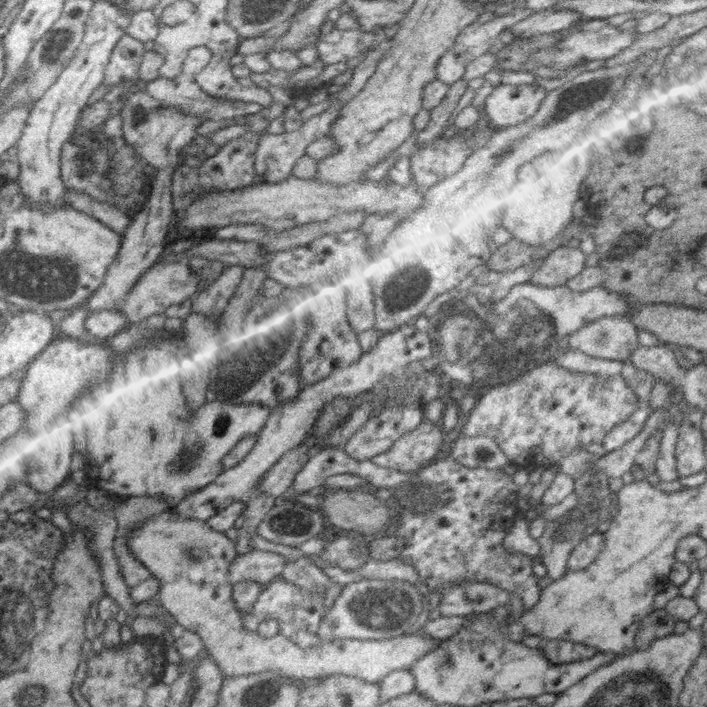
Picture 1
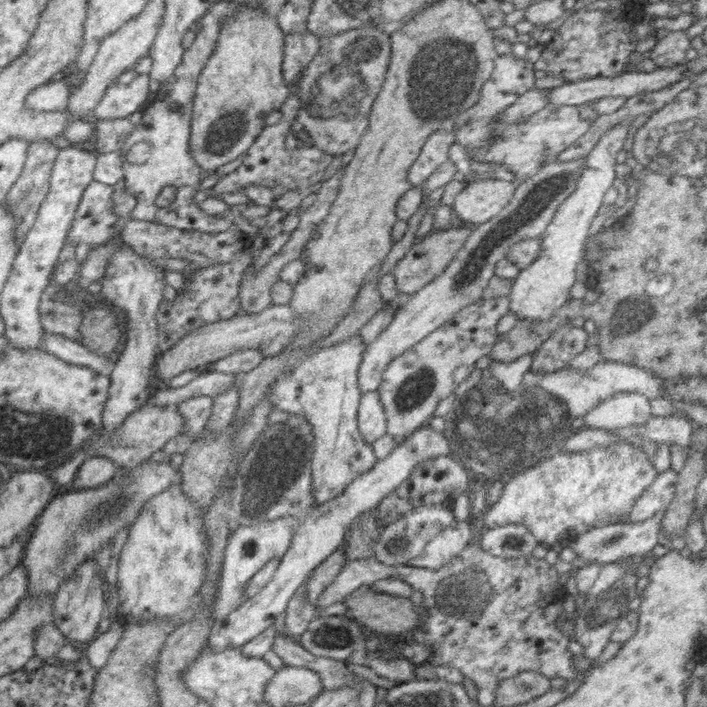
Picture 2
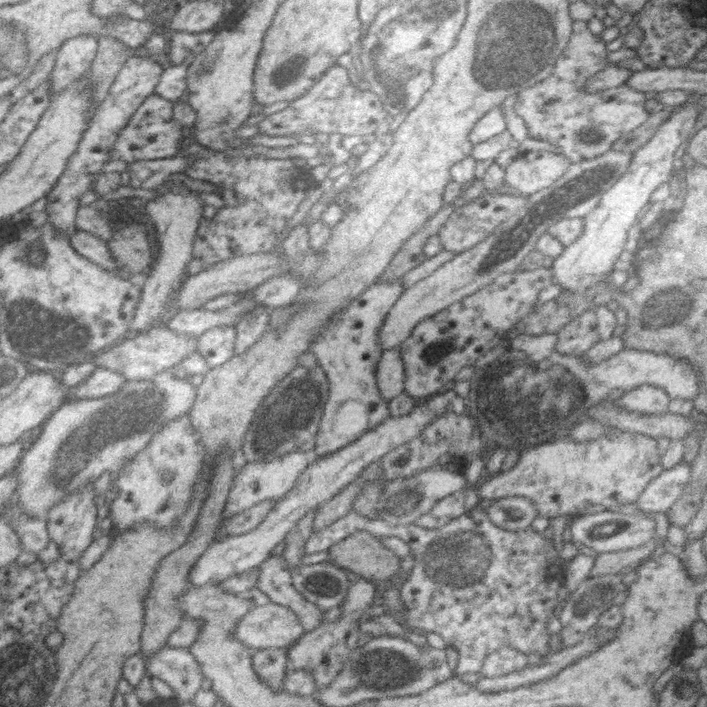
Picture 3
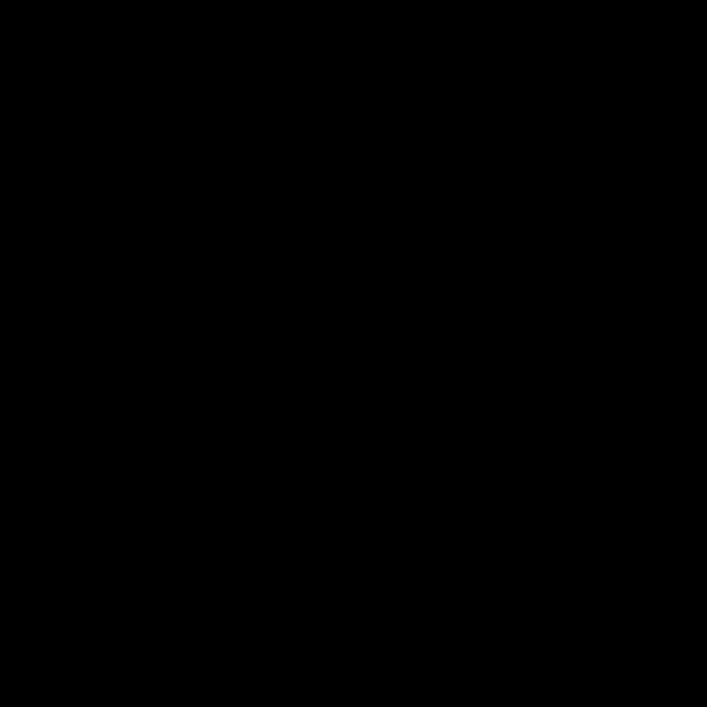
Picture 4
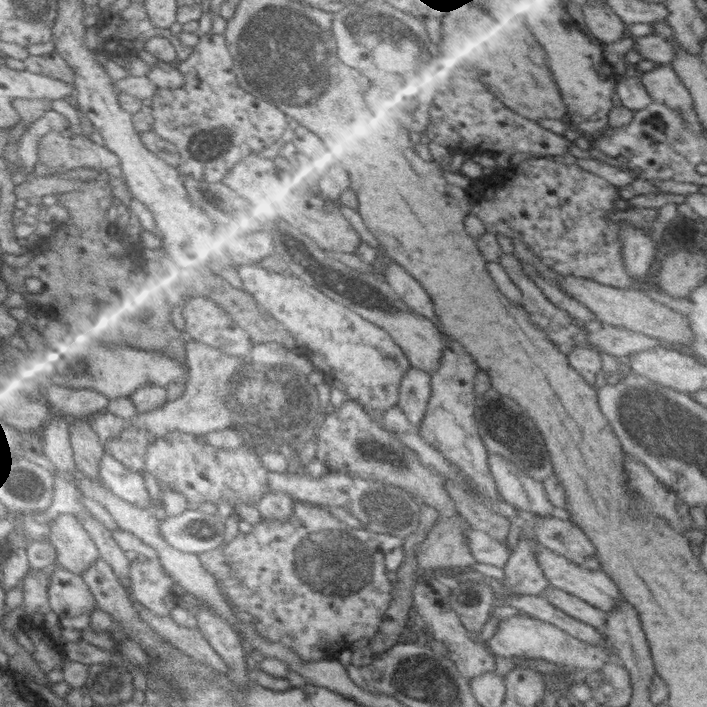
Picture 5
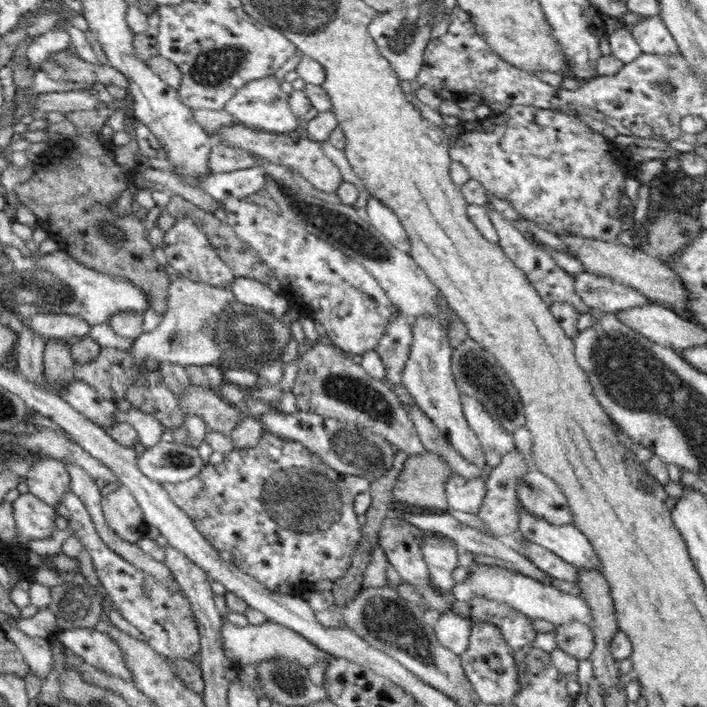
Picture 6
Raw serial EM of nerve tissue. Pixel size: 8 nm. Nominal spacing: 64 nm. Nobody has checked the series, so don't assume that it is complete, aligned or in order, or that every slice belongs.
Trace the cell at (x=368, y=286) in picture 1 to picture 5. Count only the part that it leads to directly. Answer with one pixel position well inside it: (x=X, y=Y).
(x=415, y=392)

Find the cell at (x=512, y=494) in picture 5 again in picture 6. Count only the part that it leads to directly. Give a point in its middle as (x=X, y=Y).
(x=493, y=437)

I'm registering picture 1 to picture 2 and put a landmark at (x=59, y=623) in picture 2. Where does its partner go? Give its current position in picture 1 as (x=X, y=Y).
(x=22, y=476)

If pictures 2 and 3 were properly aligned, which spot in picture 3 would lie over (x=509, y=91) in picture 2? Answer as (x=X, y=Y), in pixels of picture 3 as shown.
(x=580, y=69)

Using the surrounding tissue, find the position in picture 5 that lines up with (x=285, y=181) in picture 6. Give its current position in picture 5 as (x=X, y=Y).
(x=302, y=244)

